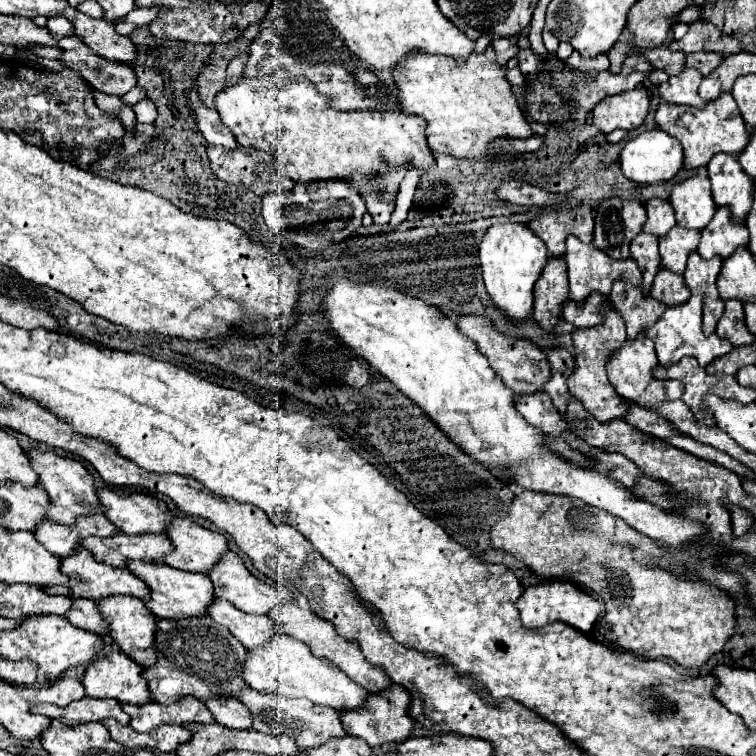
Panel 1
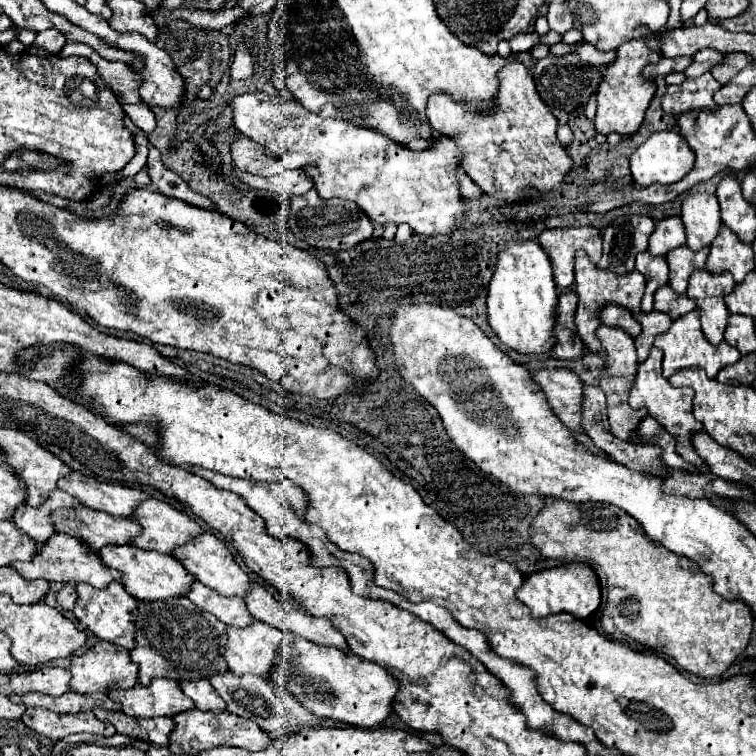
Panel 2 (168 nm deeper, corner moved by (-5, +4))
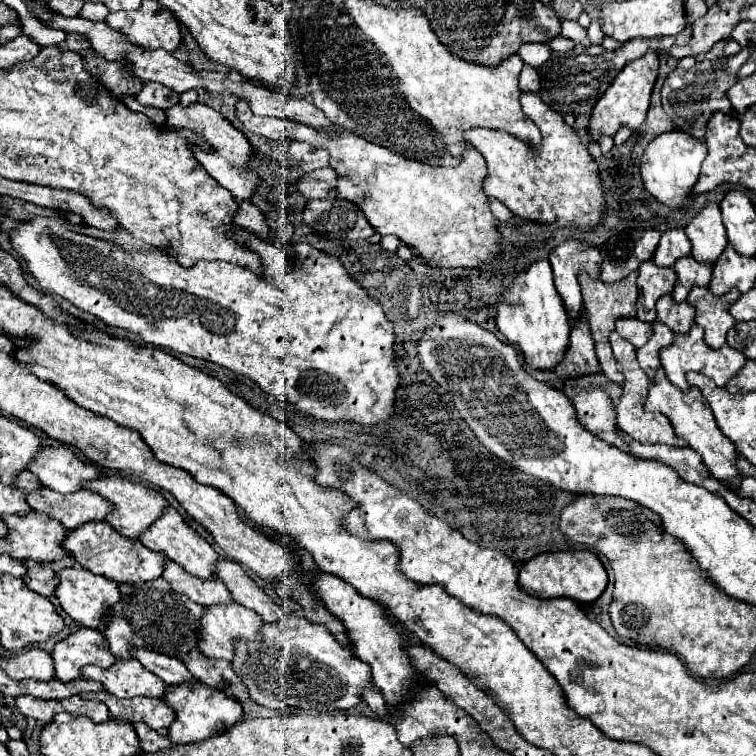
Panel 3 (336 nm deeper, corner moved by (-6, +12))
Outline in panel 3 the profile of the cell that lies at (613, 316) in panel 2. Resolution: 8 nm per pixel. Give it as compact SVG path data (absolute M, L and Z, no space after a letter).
M624 318L616 322L616 330L618 334L628 340L634 348L642 348L642 344L646 344L646 340L650 338L650 332L654 332L652 324L640 322L638 318Z

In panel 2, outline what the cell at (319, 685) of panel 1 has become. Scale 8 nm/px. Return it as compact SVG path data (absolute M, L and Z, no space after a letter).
M253 622L247 628L227 628L227 652L225 660L229 664L229 670L237 676L243 674L255 674L261 678L269 678L273 668L279 662L279 650L283 644L283 638L287 636L285 632L265 624L265 622Z

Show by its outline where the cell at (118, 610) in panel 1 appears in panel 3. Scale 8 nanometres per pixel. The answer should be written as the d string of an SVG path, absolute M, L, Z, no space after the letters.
M64 568L64 570L56 572L56 576L58 576L58 588L54 594L56 594L62 610L80 626L88 626L88 628L102 632L106 628L106 616L108 616L106 614L108 612L106 600L108 598L120 598L118 584L104 578L104 576L92 574L86 568Z

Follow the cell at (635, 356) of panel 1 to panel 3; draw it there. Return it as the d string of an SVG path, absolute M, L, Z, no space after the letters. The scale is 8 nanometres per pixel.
M658 368L656 380L650 384L646 410L648 412L660 412L660 414L668 416L668 420L672 422L672 426L676 430L676 436L686 440L690 444L690 448L694 448L702 456L704 464L710 468L714 478L724 482L730 490L734 490L734 492L738 490L738 484L742 482L742 476L740 476L740 472L736 468L736 456L738 456L736 446L726 436L722 436L722 432L716 426L716 420L714 420L714 416L710 412L710 406L706 404L706 400L700 394L698 388L690 388L690 392L682 392L680 388L670 384L664 370Z

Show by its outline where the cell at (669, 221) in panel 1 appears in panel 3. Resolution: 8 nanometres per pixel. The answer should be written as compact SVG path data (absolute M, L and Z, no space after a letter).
M682 228L664 232L654 254L654 264L660 268L672 268L676 260L688 256L690 250L692 250L692 244Z

